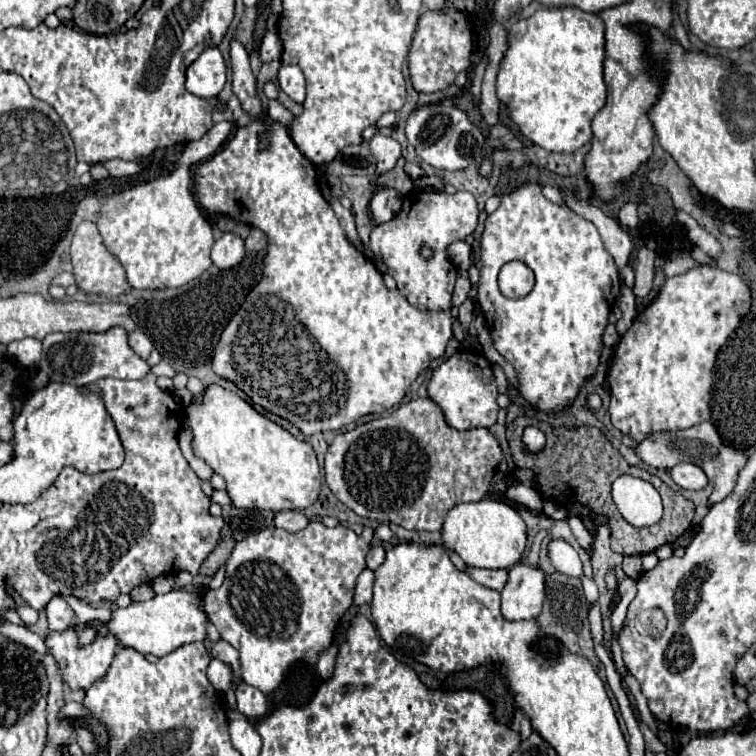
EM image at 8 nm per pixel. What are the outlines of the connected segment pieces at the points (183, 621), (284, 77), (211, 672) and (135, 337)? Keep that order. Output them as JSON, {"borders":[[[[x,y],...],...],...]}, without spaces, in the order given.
{"borders":[[[[173,589],[147,601],[131,601],[127,607],[117,607],[111,611],[111,619],[105,623],[105,627],[123,647],[131,647],[143,655],[151,653],[155,657],[163,657],[175,651],[179,645],[203,641],[207,637],[205,613],[197,607],[197,595],[183,589]]],[[[281,65],[279,69],[279,89],[285,91],[293,101],[305,101],[305,77],[297,65]]],[[[213,659],[209,663],[209,669],[207,669],[207,677],[211,681],[211,685],[221,691],[221,693],[227,693],[229,687],[233,685],[233,671],[229,665],[225,665],[223,661],[219,659]]],[[[133,331],[131,337],[129,337],[129,347],[143,359],[149,357],[151,349],[153,349],[153,343],[147,339],[147,335],[143,331]]]]}

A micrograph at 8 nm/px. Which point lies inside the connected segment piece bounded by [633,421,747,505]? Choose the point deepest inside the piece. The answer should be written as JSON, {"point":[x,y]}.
{"point":[701,445]}

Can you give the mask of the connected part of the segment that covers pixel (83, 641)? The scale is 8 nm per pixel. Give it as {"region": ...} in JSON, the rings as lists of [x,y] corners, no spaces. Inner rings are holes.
{"region":[[[83,627],[83,629],[79,629],[77,635],[79,635],[79,637],[77,637],[77,645],[79,645],[79,647],[85,647],[85,645],[91,645],[91,643],[95,641],[97,631],[95,631],[93,627]]]}

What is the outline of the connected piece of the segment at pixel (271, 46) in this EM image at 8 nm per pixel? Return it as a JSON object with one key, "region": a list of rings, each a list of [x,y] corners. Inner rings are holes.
{"region":[[[265,33],[263,43],[259,47],[259,59],[261,63],[269,63],[273,59],[281,57],[281,41],[277,37],[277,33]]]}

